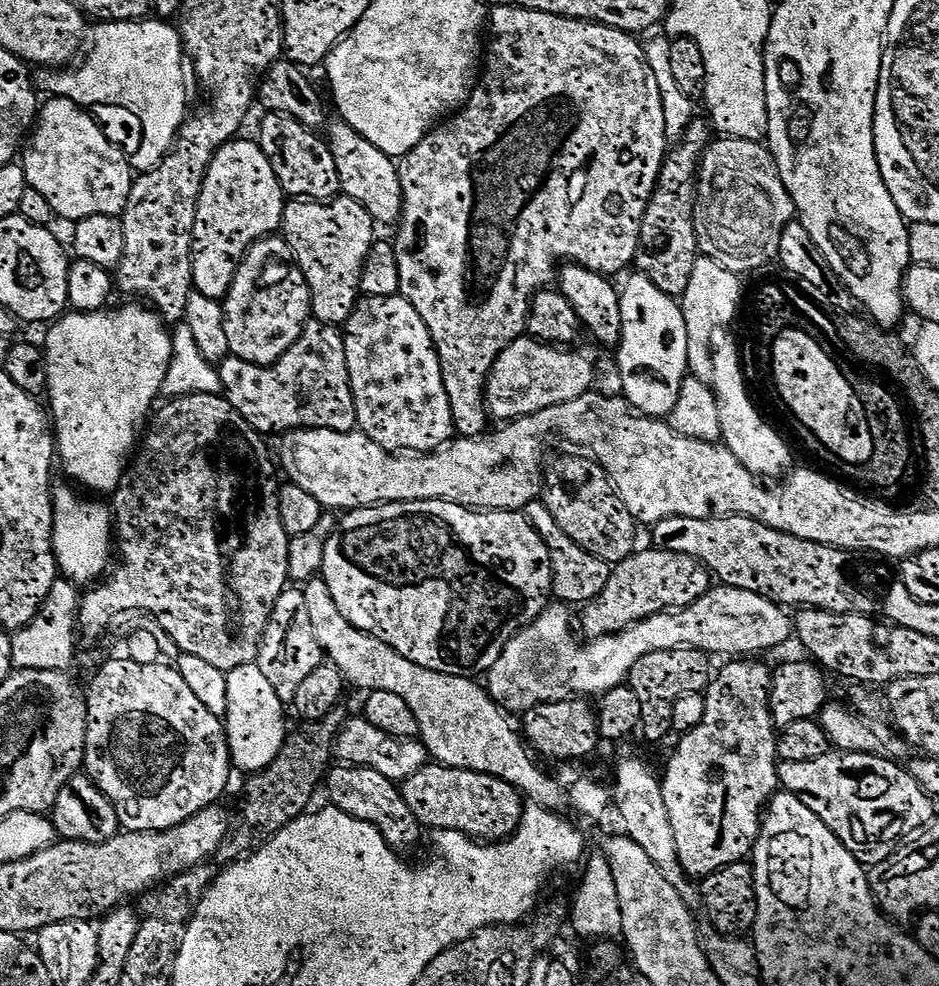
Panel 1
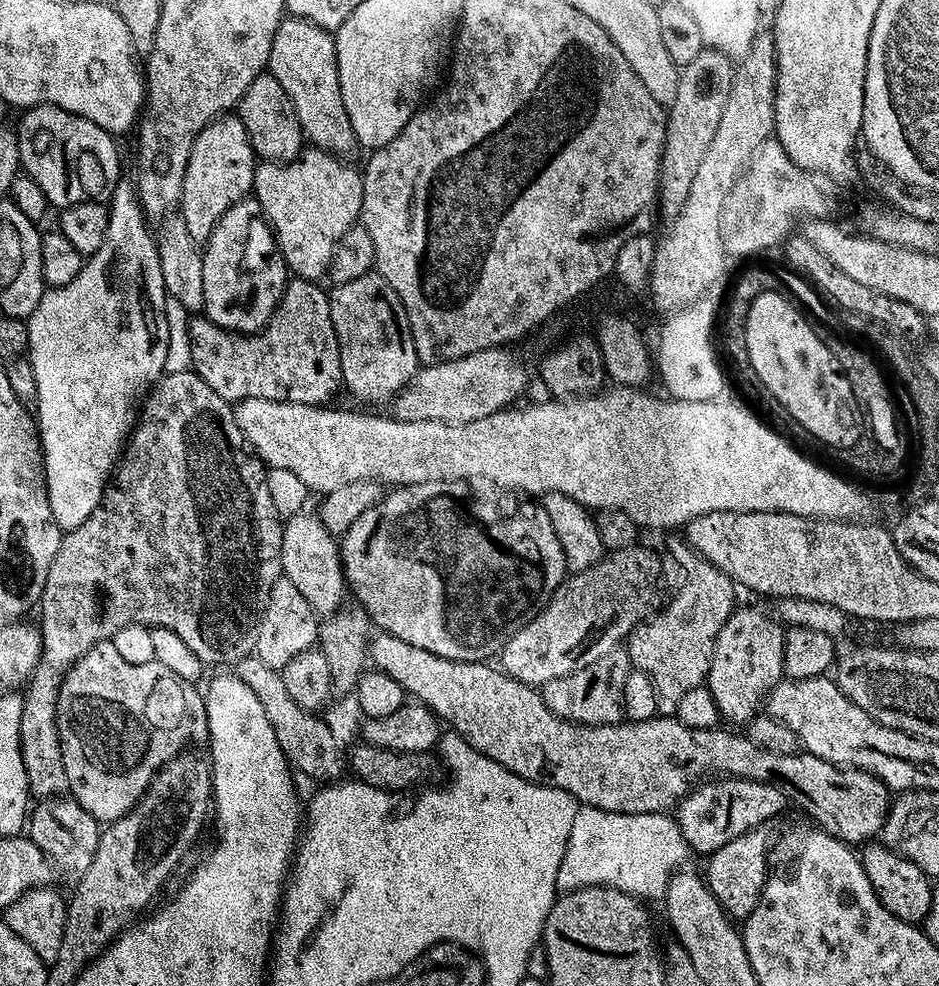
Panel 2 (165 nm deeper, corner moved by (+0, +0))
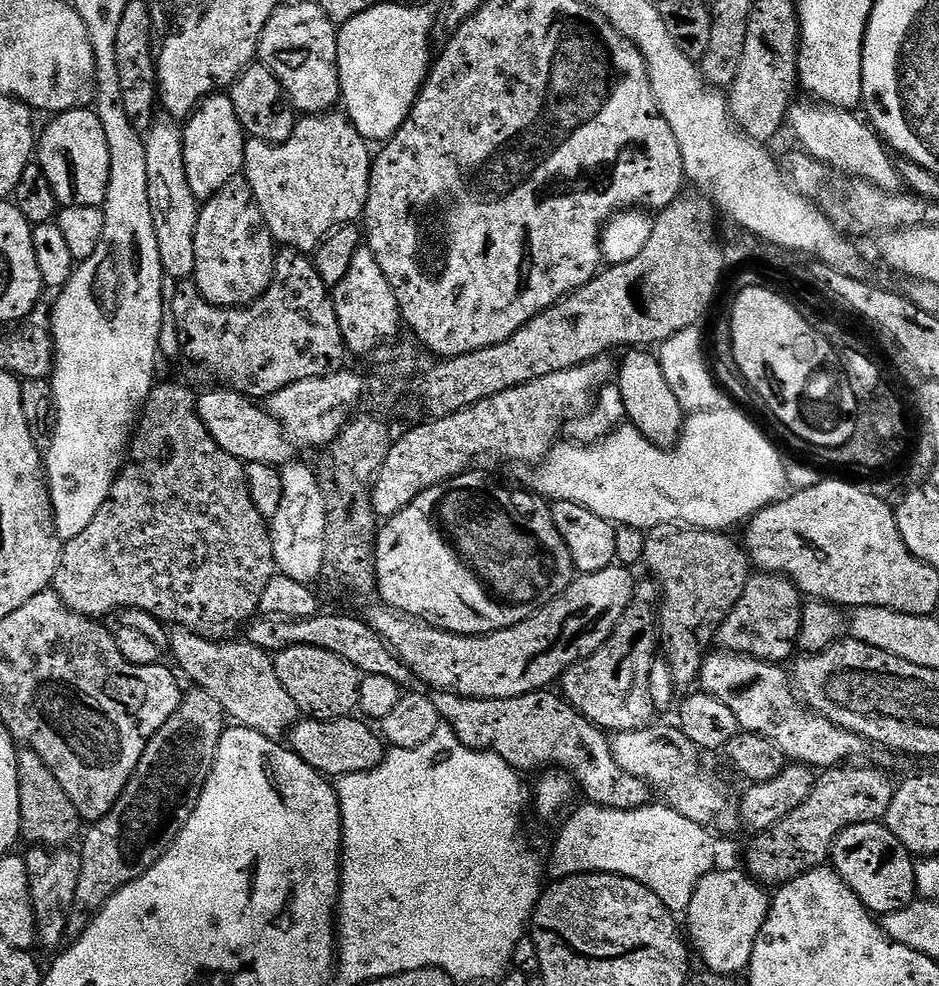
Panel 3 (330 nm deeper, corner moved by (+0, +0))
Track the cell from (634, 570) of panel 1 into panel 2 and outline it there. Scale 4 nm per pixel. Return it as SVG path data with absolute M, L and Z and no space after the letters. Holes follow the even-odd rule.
M643 546L631 548L628 552L614 552L607 558L600 561L598 566L594 566L585 572L575 573L571 578L565 579L561 584L560 589L552 596L551 602L544 607L544 612L538 614L538 618L534 618L534 622L530 622L530 626L526 626L519 634L512 639L507 646L505 646L502 653L502 670L510 678L514 678L518 682L522 682L526 686L535 688L537 690L543 689L544 685L554 682L558 678L566 678L570 674L574 674L578 670L586 670L586 666L590 666L594 662L598 662L598 658L606 658L606 654L617 651L627 641L628 633L633 632L634 629L643 624L645 620L649 619L657 611L658 603L656 599L659 598L660 592L660 560L652 552L647 552Z

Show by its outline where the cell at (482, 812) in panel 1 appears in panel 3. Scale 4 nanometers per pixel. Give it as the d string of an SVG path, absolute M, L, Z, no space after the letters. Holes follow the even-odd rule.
M344 716L341 720L304 718L292 727L290 748L298 758L302 758L302 762L306 762L325 778L339 778L346 774L369 772L384 761L386 744L375 731L372 733L367 726L369 727L363 719L352 716Z

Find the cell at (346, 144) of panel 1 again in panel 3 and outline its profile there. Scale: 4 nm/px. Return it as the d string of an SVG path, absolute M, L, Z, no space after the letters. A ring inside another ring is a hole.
M319 3L312 4L288 4L278 7L274 10L274 14L270 18L270 22L266 22L266 26L260 35L260 47L258 49L259 63L266 66L266 70L270 70L270 74L274 74L274 78L278 78L278 82L284 88L284 94L288 98L288 103L292 105L297 113L307 114L310 116L319 116L328 114L333 111L332 107L340 104L340 79L338 78L338 42L336 41L337 25L333 20L320 9Z

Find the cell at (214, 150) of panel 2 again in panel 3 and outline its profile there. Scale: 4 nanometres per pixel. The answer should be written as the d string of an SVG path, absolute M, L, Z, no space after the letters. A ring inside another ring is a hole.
M217 94L203 100L182 128L186 182L197 201L209 200L226 182L237 179L244 170L246 133L234 114L231 95Z

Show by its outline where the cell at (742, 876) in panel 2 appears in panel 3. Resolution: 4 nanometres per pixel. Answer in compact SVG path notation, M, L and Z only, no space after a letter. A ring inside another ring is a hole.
M837 766L823 769L815 777L812 792L804 802L779 823L764 831L757 831L748 844L748 853L744 860L748 863L746 872L761 886L779 886L790 882L801 872L808 872L811 868L819 868L829 863L832 846L838 839L840 832L856 823L874 823L883 821L890 810L894 783L880 768L848 768L852 766Z

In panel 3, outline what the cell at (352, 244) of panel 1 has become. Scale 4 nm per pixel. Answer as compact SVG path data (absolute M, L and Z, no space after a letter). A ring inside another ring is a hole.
M343 114L305 115L297 119L294 134L290 134L290 138L281 144L264 144L254 139L245 143L242 176L248 181L256 204L264 216L264 224L271 230L277 245L312 254L324 241L324 237L343 224L351 224L363 217L374 159L373 153L368 153L368 148L369 141L361 138L358 130L354 130L352 123Z

